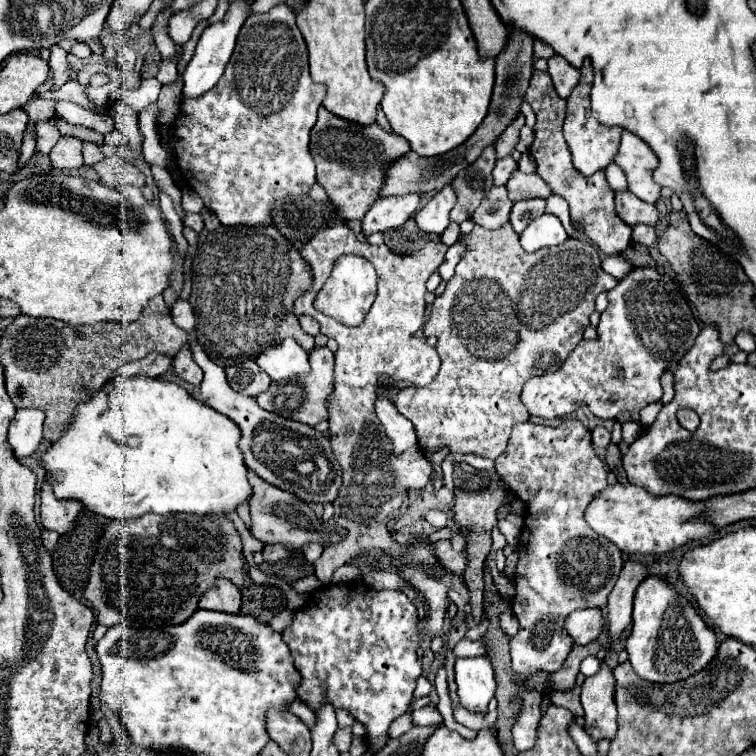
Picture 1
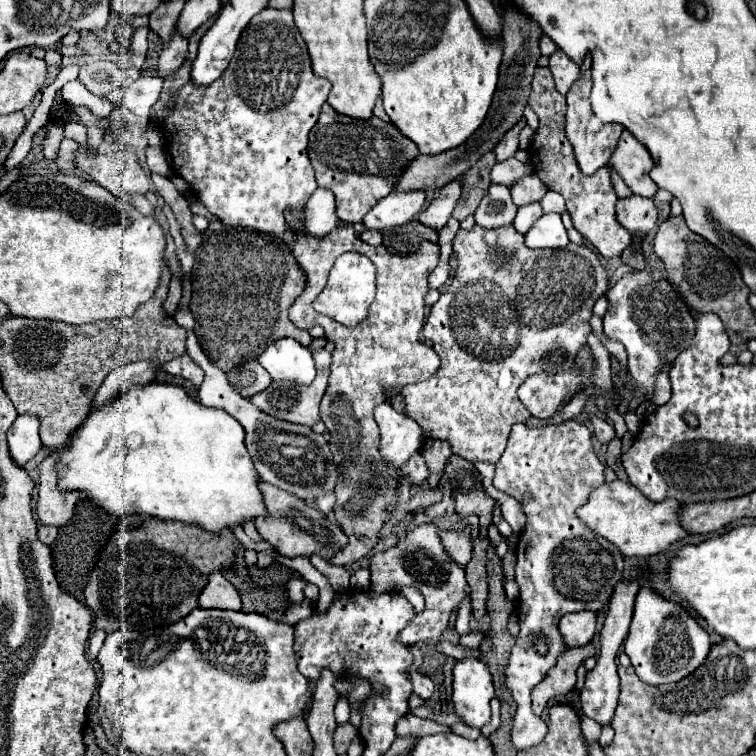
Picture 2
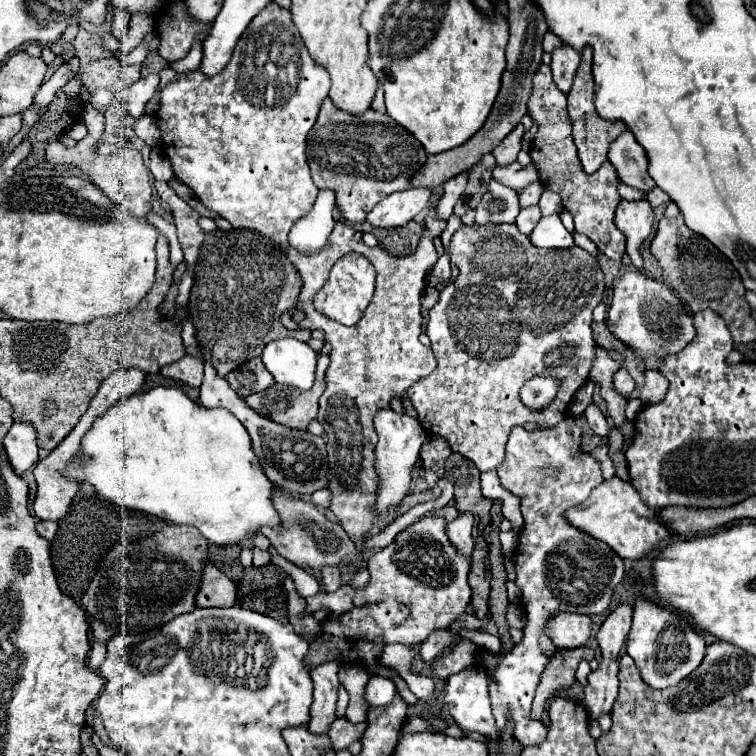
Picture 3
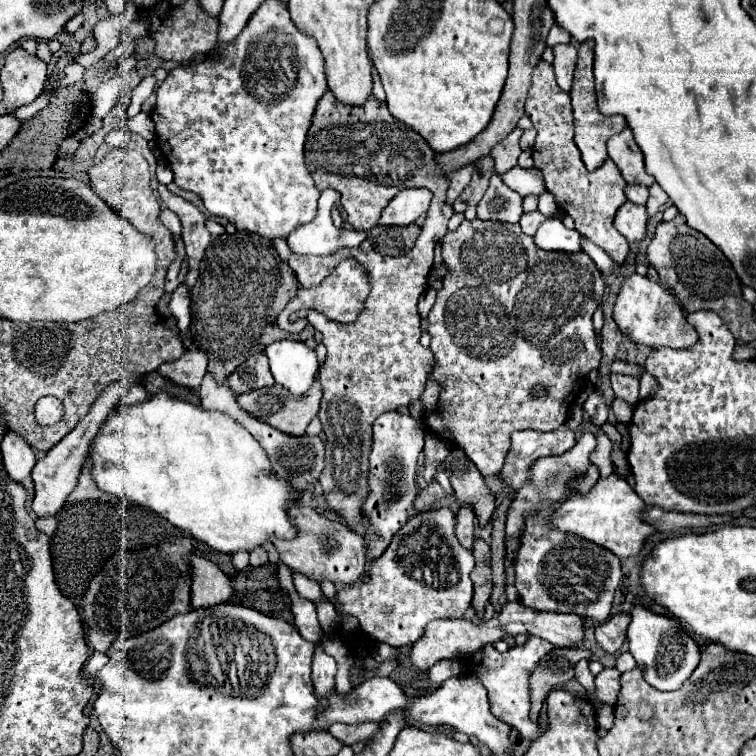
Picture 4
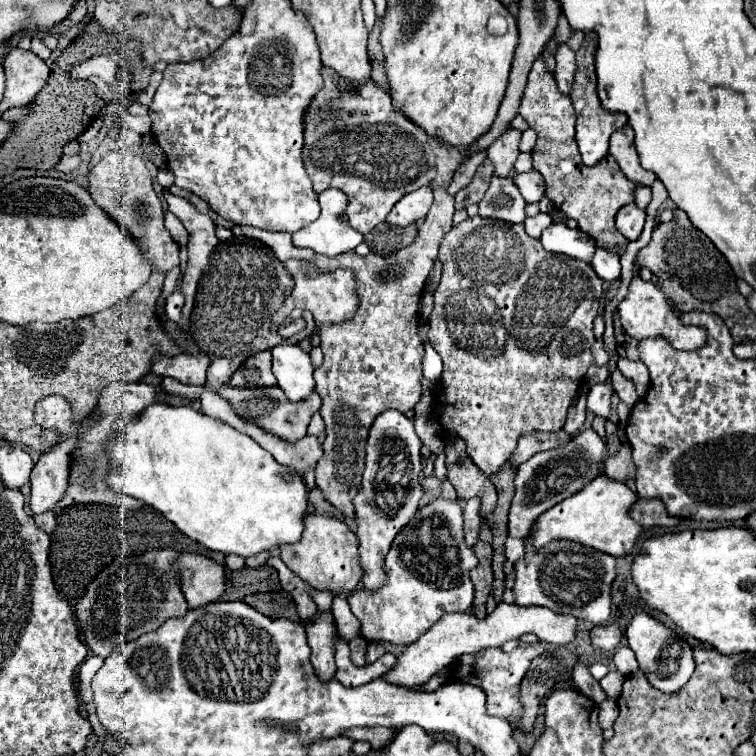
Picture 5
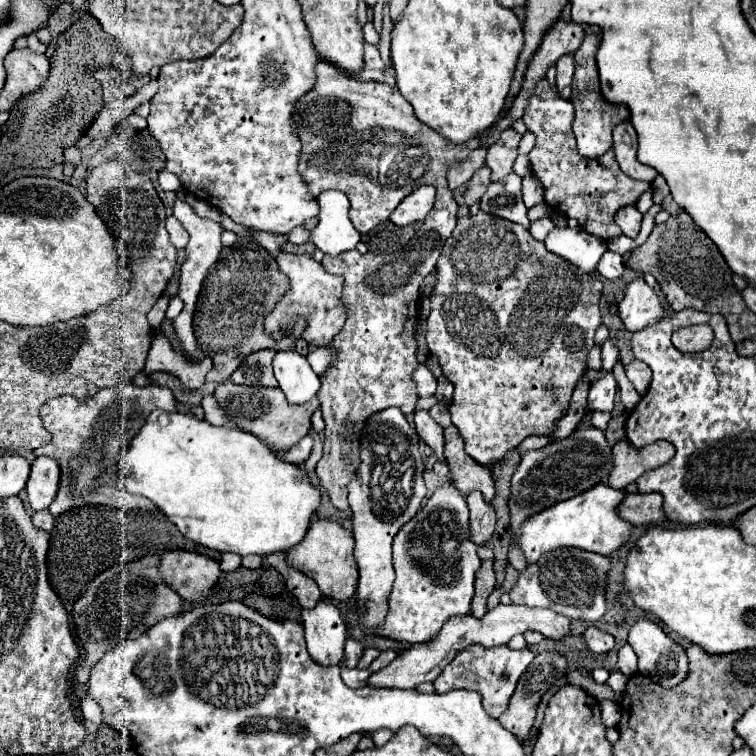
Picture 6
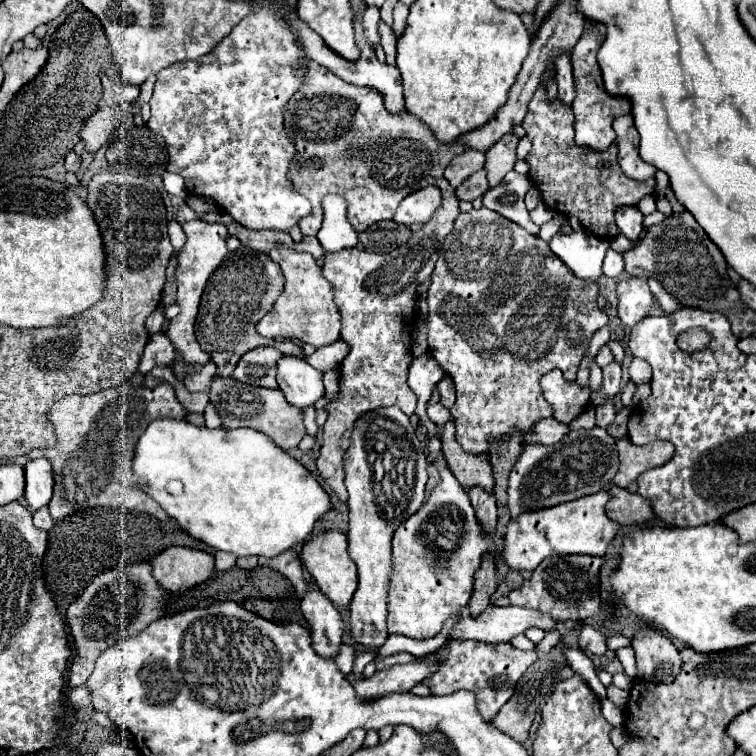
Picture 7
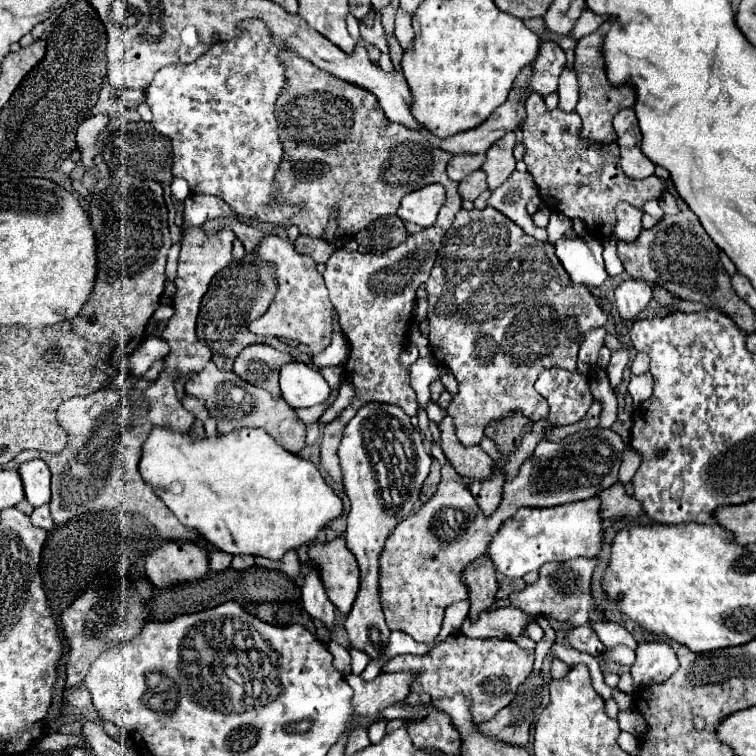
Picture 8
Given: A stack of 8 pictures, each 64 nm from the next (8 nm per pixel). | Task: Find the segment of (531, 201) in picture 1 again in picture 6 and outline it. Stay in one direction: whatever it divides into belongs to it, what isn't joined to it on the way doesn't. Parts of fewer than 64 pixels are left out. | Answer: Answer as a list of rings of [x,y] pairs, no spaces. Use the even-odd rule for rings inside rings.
[[[540,218],[536,222],[530,222],[528,232],[536,238],[536,240],[544,240],[544,236],[554,228],[554,222],[550,218]]]

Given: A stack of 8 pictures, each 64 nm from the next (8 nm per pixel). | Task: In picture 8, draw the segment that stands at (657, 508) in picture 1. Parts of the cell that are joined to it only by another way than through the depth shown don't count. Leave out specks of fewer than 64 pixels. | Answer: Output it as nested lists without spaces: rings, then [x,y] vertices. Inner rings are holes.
[[[588,498],[580,502],[570,502],[554,508],[520,508],[512,518],[508,518],[494,540],[488,546],[488,556],[496,564],[496,570],[504,574],[506,578],[522,578],[526,572],[538,570],[544,562],[552,560],[570,560],[570,558],[594,558],[600,548],[602,548],[602,538],[604,538],[604,528],[602,528],[602,518],[600,518],[600,498]]]

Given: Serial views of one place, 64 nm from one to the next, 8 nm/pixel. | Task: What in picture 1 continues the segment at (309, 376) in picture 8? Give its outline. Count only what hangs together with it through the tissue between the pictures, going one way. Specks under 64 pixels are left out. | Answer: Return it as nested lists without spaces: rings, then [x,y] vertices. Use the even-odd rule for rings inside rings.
[[[286,338],[280,344],[270,346],[266,352],[262,352],[256,358],[256,364],[272,380],[282,380],[282,378],[290,378],[294,374],[308,372],[308,354],[296,340]]]

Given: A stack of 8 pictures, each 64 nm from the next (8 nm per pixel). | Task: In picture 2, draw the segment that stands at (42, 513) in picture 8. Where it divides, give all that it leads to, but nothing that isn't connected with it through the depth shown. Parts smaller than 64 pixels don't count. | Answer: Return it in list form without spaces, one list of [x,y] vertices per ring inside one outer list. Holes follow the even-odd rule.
[[[38,526],[38,538],[46,544],[46,546],[52,546],[52,542],[56,540],[58,536],[58,530],[52,528],[52,526]]]

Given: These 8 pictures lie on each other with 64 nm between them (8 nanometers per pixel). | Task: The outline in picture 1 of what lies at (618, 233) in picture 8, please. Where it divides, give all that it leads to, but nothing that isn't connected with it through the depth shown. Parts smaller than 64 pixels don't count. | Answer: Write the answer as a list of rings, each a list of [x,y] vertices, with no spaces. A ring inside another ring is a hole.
[[[616,190],[614,196],[616,196],[616,212],[626,224],[654,226],[658,222],[658,212],[656,212],[654,204],[640,200],[630,190]]]

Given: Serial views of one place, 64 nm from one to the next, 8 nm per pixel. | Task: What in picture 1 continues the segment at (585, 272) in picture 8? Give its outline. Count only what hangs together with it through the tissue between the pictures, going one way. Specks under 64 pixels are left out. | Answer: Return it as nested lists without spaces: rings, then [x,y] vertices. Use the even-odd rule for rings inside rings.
[[[542,214],[540,218],[532,220],[532,224],[520,234],[520,246],[526,252],[536,252],[546,246],[562,244],[568,238],[560,220],[552,214]]]

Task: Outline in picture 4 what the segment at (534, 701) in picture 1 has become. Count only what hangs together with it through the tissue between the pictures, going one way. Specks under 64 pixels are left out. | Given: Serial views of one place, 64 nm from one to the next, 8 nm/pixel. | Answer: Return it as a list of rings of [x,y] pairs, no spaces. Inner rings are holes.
[[[566,424],[552,432],[516,430],[512,434],[512,446],[506,462],[500,470],[500,478],[514,490],[528,480],[530,466],[544,456],[560,456],[576,444],[576,434]],[[594,464],[588,466],[588,472],[578,480],[572,480],[568,486],[568,494],[550,506],[540,508],[538,512],[524,514],[524,534],[520,536],[520,550],[514,558],[516,568],[516,590],[520,594],[520,602],[538,612],[576,612],[582,618],[594,620],[608,620],[614,590],[622,580],[620,558],[614,556],[610,550],[584,540],[576,534],[560,532],[552,526],[552,516],[560,504],[570,500],[574,494],[584,496],[596,482],[600,474]],[[528,636],[528,642],[522,646],[510,646],[506,652],[496,652],[492,646],[486,646],[482,650],[482,684],[488,690],[488,698],[490,698],[490,710],[492,714],[502,720],[504,724],[516,728],[520,732],[520,736],[528,738],[528,740],[536,740],[542,732],[538,722],[532,722],[528,718],[530,712],[530,676],[534,672],[534,668],[538,666],[538,662],[552,650],[554,646],[548,644],[548,640],[542,640],[538,636]]]

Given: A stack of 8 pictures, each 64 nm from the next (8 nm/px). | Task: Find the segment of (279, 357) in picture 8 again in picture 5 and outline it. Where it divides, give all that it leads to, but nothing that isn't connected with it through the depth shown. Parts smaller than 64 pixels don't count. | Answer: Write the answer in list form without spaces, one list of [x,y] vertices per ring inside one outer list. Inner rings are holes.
[[[270,352],[252,354],[230,378],[234,388],[252,388],[252,386],[274,386],[276,378],[270,370]]]

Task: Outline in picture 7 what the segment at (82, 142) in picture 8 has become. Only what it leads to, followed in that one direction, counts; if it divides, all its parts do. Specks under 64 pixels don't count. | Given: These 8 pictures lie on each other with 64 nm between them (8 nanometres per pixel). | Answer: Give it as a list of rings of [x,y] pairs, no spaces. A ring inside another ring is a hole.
[[[116,106],[100,108],[96,114],[92,114],[84,126],[82,126],[82,140],[86,142],[86,150],[96,152],[114,132],[114,128],[126,118],[126,112],[122,112]]]

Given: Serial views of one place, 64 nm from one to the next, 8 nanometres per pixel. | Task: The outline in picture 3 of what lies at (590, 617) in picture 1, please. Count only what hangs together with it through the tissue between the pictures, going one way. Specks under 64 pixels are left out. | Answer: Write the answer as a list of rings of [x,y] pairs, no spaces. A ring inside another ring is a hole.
[[[558,614],[548,622],[548,634],[558,648],[584,646],[592,632],[588,614]]]

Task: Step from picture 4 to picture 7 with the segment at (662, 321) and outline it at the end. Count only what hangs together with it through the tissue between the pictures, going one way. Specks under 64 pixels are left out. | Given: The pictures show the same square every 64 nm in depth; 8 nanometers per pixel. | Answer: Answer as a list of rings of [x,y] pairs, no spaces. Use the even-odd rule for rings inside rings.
[[[628,278],[618,284],[618,316],[620,320],[632,328],[654,308],[654,296],[648,288],[646,278]],[[690,328],[678,336],[678,346],[686,352],[698,352],[704,350],[710,344],[710,340],[712,336],[704,328]]]

